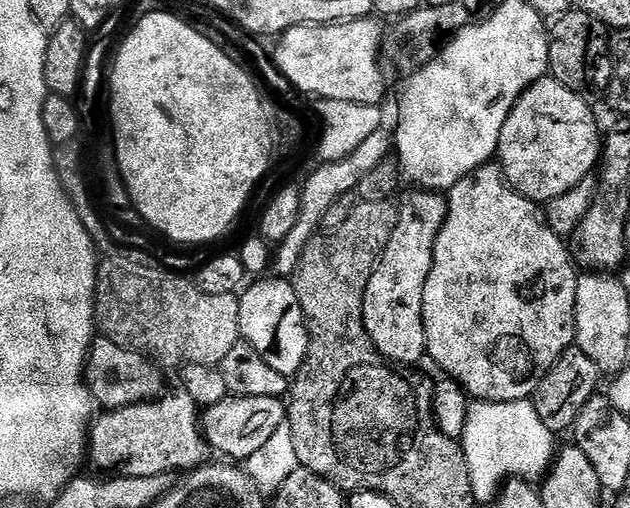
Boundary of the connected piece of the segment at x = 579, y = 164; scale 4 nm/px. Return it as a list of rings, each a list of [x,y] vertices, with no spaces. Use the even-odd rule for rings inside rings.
[[[546,75],[534,83],[515,103],[507,123],[503,123],[503,135],[499,135],[496,160],[505,172],[509,186],[522,193],[529,201],[547,203],[563,191],[576,189],[584,177],[598,168],[603,148],[602,130],[597,130],[597,117],[582,94],[571,91],[552,75]]]

